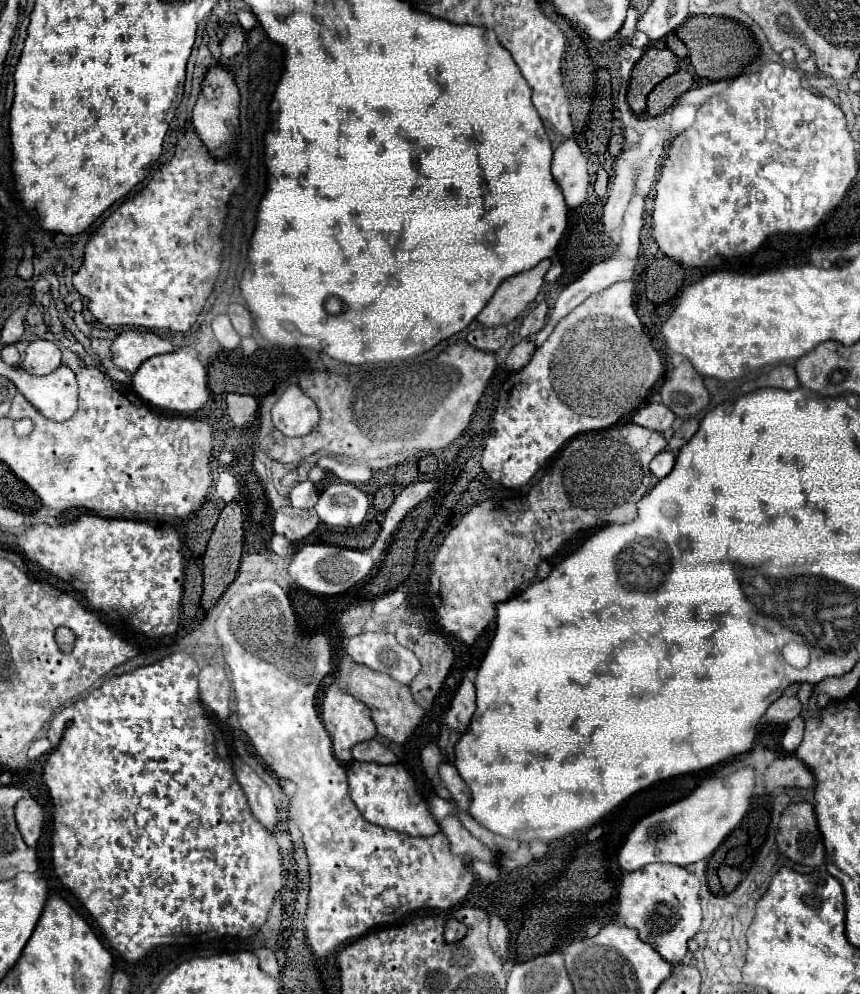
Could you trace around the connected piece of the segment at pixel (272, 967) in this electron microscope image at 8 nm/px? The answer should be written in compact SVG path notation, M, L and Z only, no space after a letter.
M261 948L257 954L259 954L259 964L261 964L261 968L265 968L267 974L277 976L277 974L279 974L279 964L277 964L275 954L273 954L269 948Z

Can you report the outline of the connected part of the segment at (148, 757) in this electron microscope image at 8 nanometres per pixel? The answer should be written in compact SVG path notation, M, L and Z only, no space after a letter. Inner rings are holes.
M173 652L165 660L159 660L151 666L143 666L133 672L105 680L87 698L81 698L75 704L63 708L51 720L51 726L49 726L49 740L55 742L53 736L59 736L59 740L53 744L57 748L49 752L47 764L43 768L43 780L55 802L53 804L55 806L53 840L51 840L53 866L63 886L67 886L81 900L81 904L91 912L91 916L97 920L103 932L107 932L105 936L109 944L113 946L113 950L117 950L127 962L137 962L155 946L191 946L191 944L211 941L221 936L241 936L241 938L253 936L265 924L273 898L283 888L281 854L279 854L277 840L273 834L265 832L265 828L261 828L261 824L255 822L255 816L251 814L247 798L235 778L229 747L223 734L219 726L207 718L207 712L199 702L197 674L199 674L199 666L187 652ZM87 822L101 822L99 830L89 828L89 838L87 838Z

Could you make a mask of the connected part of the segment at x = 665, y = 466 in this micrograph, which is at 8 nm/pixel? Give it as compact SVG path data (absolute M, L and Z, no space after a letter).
M663 450L659 452L653 460L651 460L651 472L657 476L657 478L663 478L667 476L675 466L675 454L669 452L669 450Z

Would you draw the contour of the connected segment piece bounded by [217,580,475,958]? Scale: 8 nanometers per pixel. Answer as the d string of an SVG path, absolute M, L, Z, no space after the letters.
M257 580L245 586L247 596L243 596L241 588L229 600L217 620L217 636L223 646L225 662L233 674L237 700L237 712L229 712L229 716L239 716L243 732L247 732L259 756L277 776L297 782L297 794L289 800L290 826L299 826L301 841L309 858L311 886L305 932L313 954L323 958L331 952L337 952L359 936L367 934L371 928L383 926L381 922L397 922L407 912L419 908L451 910L467 896L471 884L475 882L475 874L465 866L465 856L453 856L449 840L445 840L441 832L431 838L413 838L409 834L373 826L363 818L349 796L347 770L333 756L331 738L315 710L315 692L321 680L333 670L329 634L301 632L287 592L277 582Z

